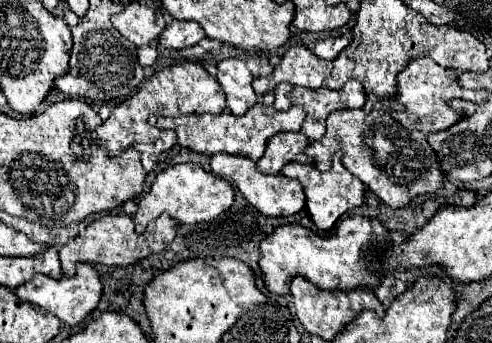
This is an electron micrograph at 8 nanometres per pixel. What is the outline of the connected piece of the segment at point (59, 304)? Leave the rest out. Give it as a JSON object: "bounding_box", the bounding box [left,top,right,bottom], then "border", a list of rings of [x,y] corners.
{"bounding_box":[16,264,102,326],"border":[[[78,264],[76,276],[72,276],[72,278],[64,276],[60,280],[54,280],[50,276],[44,276],[44,274],[32,276],[32,280],[28,280],[28,282],[24,282],[16,288],[16,296],[22,298],[24,302],[30,302],[34,306],[40,306],[40,308],[52,312],[62,322],[74,326],[74,324],[80,324],[98,306],[100,296],[102,296],[102,282],[100,282],[98,272],[94,270],[94,266]]]}

